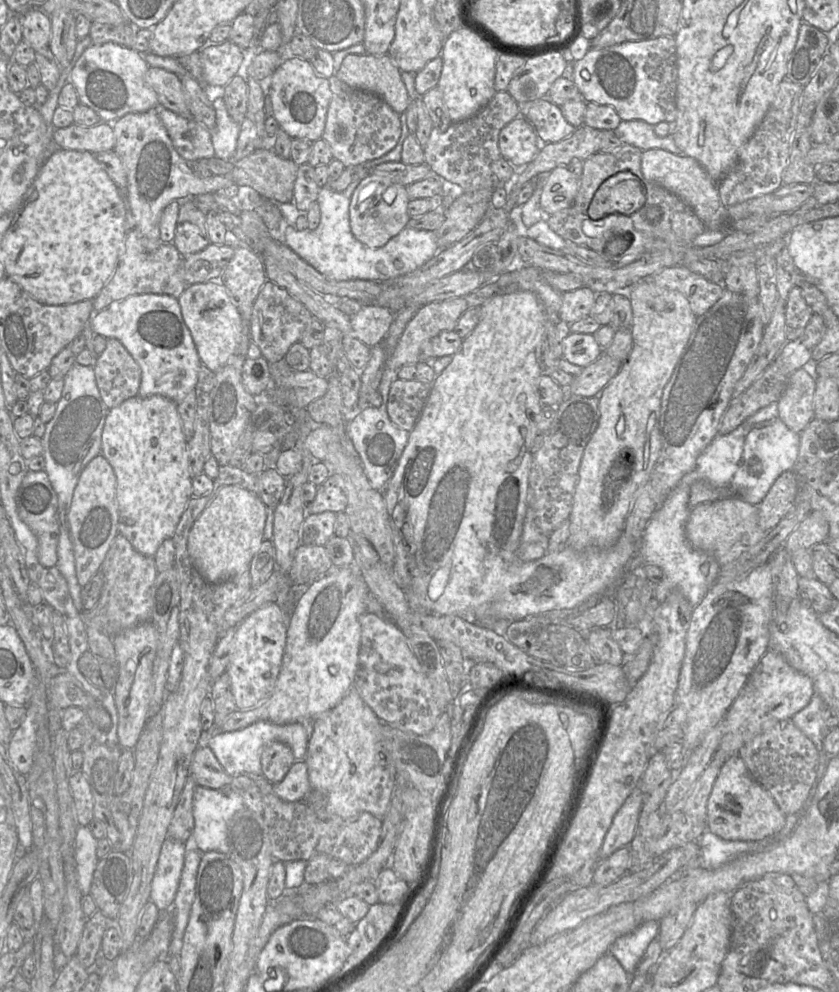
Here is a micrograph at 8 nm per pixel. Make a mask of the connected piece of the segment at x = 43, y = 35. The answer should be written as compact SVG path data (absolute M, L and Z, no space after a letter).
M26 9L20 17L23 39L34 49L48 47L52 35L50 16L38 9Z

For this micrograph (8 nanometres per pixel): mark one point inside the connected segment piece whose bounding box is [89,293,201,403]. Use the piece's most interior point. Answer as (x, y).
(150, 326)

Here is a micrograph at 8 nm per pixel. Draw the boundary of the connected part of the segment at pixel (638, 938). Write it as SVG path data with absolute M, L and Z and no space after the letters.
M647 921L633 931L617 938L610 946L612 955L632 975L650 942L657 937L658 922Z

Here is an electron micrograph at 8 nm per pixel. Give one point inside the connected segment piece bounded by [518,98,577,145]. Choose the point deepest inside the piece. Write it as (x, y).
(546, 117)

